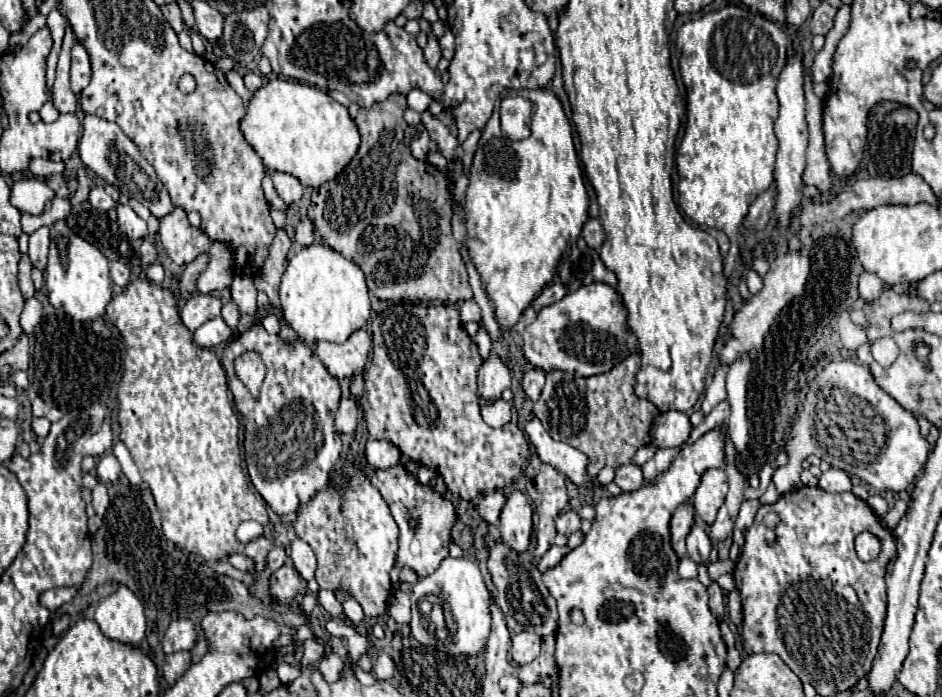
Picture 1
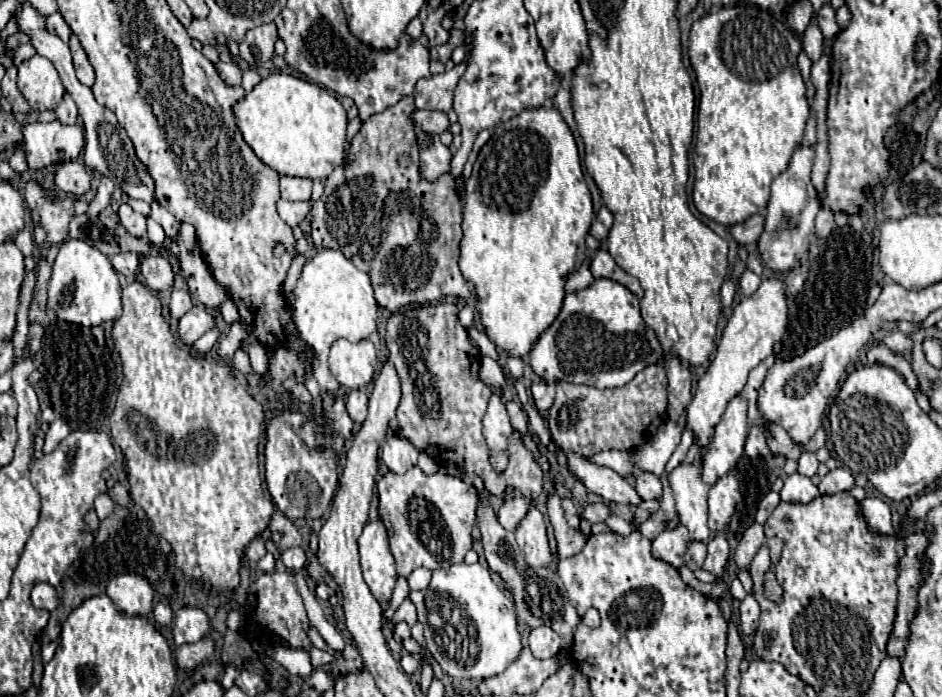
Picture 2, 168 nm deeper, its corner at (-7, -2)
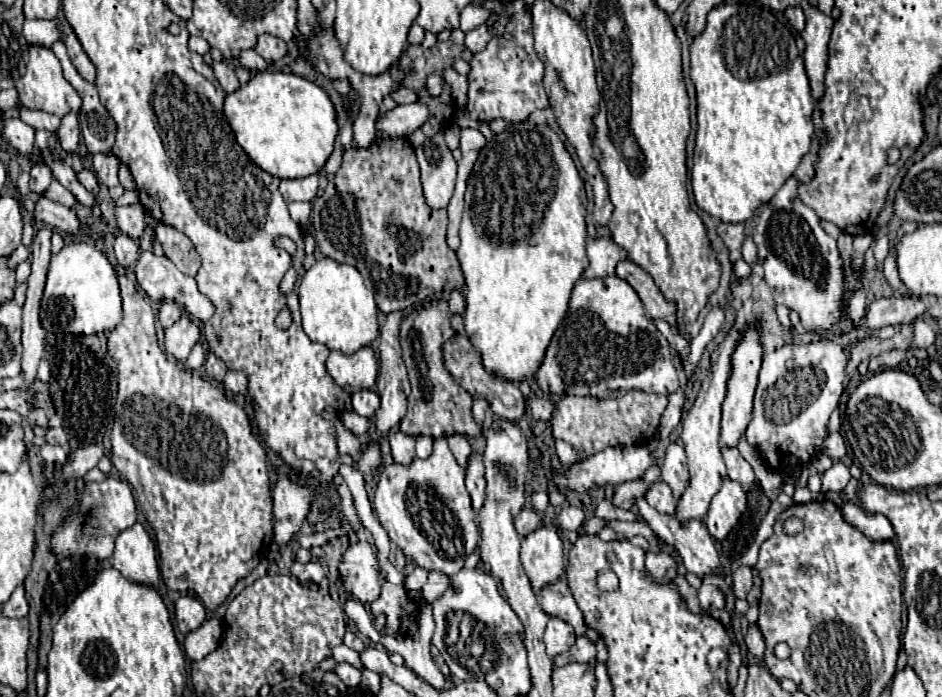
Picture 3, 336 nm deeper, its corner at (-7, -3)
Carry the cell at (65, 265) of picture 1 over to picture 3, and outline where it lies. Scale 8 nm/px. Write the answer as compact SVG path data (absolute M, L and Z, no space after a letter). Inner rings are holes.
M68 243L56 255L52 255L48 281L40 305L40 319L46 331L60 329L72 335L96 335L112 331L122 321L122 303L116 271L106 255L96 249L96 245Z

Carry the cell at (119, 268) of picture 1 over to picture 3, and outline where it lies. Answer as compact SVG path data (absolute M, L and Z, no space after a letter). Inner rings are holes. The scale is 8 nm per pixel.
M118 235L114 241L114 251L116 251L116 259L122 267L134 267L138 261L138 245L128 237L128 235Z

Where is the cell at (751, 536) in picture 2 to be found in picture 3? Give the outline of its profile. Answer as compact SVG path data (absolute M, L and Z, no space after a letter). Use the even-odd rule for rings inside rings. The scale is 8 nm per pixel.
M742 565L738 567L738 571L734 571L734 587L732 593L736 599L746 599L748 591L752 589L752 573L751 568Z

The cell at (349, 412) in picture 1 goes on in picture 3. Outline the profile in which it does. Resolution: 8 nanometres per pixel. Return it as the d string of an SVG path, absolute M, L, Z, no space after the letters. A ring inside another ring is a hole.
M370 389L358 391L358 393L352 395L352 407L354 407L354 411L358 415L364 415L364 417L370 417L370 419L374 417L374 411L378 409L378 403L380 403L378 393L370 391Z

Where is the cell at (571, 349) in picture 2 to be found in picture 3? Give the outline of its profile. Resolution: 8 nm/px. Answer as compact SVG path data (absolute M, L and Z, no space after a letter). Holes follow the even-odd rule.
M616 275L576 281L568 315L554 333L536 373L536 383L544 395L590 395L598 399L632 389L670 395L680 387L666 337L646 317L638 293Z

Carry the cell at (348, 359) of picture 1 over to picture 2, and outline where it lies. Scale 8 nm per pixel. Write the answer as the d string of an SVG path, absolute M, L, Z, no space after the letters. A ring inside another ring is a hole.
M336 340L330 348L330 372L334 374L334 378L340 382L340 386L344 388L360 388L372 382L374 376L374 366L376 366L376 348L370 340L362 340L362 342L348 342L348 340Z

